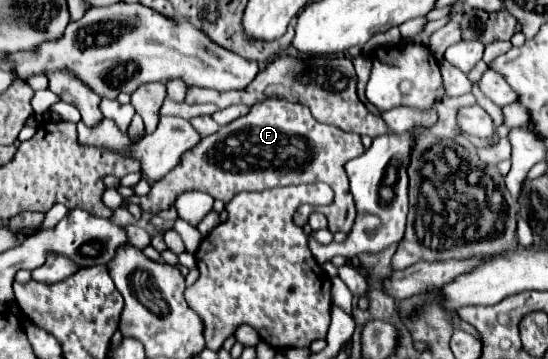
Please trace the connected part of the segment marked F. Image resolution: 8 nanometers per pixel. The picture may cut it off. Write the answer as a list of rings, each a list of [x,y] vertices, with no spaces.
[[[266,98],[250,108],[250,112],[226,126],[216,134],[202,138],[186,156],[182,156],[178,168],[158,180],[148,196],[132,196],[144,212],[158,214],[174,204],[176,196],[188,190],[208,192],[212,198],[228,204],[238,192],[268,190],[292,184],[324,182],[334,190],[334,202],[328,206],[300,206],[294,212],[294,222],[304,226],[310,212],[326,214],[332,232],[350,232],[354,224],[354,200],[348,188],[348,176],[344,164],[364,152],[360,136],[344,132],[336,126],[326,126],[310,114],[304,104],[288,102],[280,98]]]

